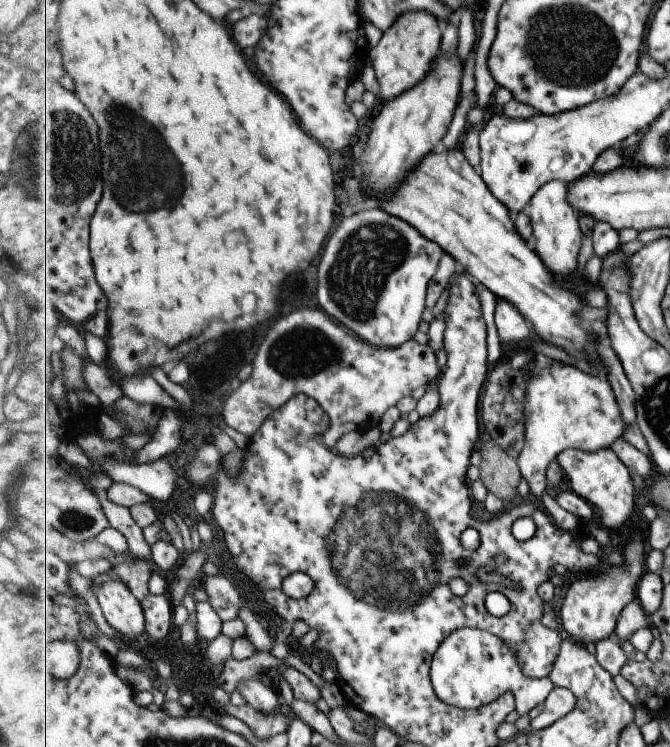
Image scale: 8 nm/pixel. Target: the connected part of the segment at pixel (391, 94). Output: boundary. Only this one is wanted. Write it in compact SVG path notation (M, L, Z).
M414 10L403 13L370 52L370 64L374 66L381 85L381 101L389 101L406 93L419 84L430 72L431 62L436 61L443 32L439 28L438 16L428 10Z

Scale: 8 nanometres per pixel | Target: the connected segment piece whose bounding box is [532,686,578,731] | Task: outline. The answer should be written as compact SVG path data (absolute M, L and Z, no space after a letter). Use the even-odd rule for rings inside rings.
M556 686L550 697L544 703L544 709L532 721L535 731L547 728L564 716L567 716L576 706L578 698L571 689Z

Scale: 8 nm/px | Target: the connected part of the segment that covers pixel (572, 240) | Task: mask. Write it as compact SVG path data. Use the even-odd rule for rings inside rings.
M559 180L544 184L530 202L530 217L534 228L532 247L557 278L565 277L577 270L577 258L581 252L583 232L579 226L579 216L568 201L568 186Z

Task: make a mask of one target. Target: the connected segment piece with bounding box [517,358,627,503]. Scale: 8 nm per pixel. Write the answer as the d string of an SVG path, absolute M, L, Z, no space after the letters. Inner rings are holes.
M543 358L541 360L536 360L533 362L533 374L529 374L528 391L527 391L527 400L525 407L525 416L526 416L526 443L524 449L520 452L518 456L518 463L520 469L522 470L523 478L526 480L529 486L530 495L534 497L537 501L543 503L543 500L546 496L548 490L551 490L551 486L548 483L547 471L551 462L553 462L559 453L562 453L565 449L581 449L582 451L587 451L590 453L595 453L598 450L611 449L615 441L618 441L626 430L626 422L623 418L623 413L621 407L619 406L617 397L615 396L615 391L613 390L612 384L608 379L602 379L592 375L591 373L581 369L579 366L575 367L573 365L567 366L567 364L559 364L559 366L551 366L549 361L547 361L547 366L543 366Z

